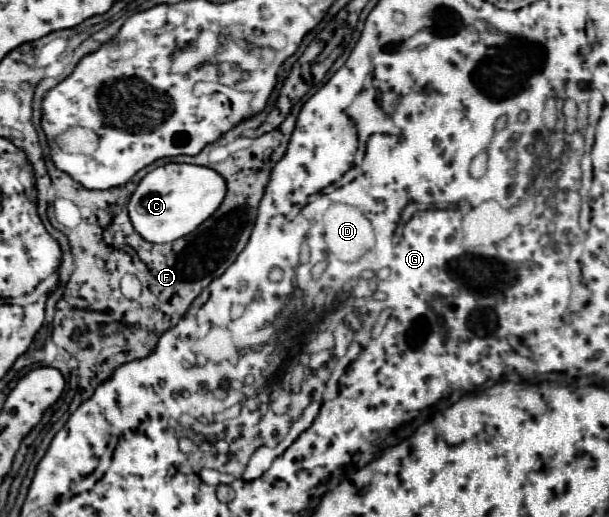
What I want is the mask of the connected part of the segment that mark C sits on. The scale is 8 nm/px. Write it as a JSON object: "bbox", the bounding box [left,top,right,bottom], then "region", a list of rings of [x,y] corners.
{"bbox":[127,163,227,243],"region":[[[167,163],[149,171],[137,185],[129,199],[127,211],[135,231],[149,243],[171,243],[195,231],[205,219],[209,219],[221,205],[227,193],[223,177],[201,165]]]}

